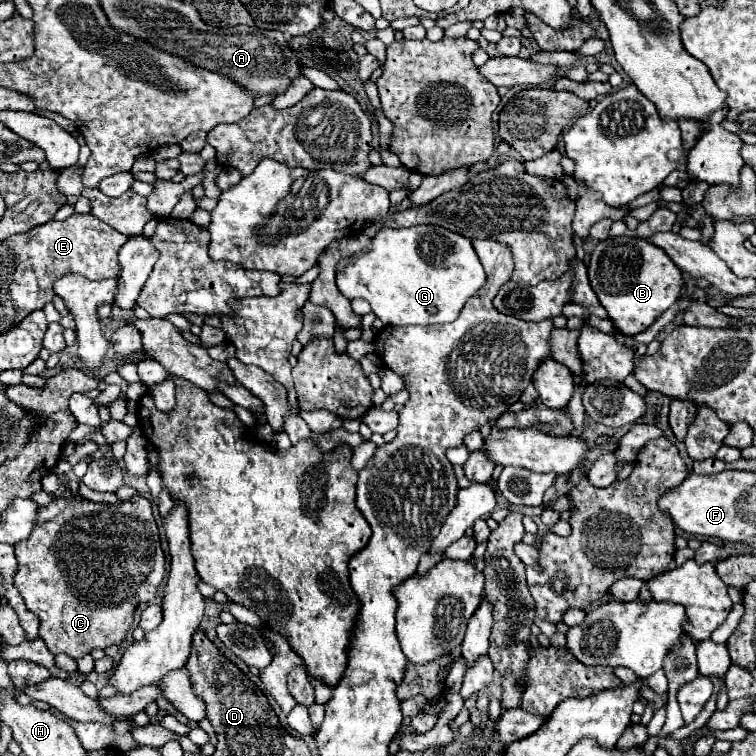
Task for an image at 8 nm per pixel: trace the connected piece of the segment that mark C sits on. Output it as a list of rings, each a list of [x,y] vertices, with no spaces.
[[[134,495],[130,501],[114,503],[114,505],[92,503],[92,501],[86,501],[80,497],[56,497],[50,505],[38,509],[38,521],[34,525],[34,531],[30,533],[28,539],[14,545],[14,549],[16,549],[16,559],[18,559],[18,571],[14,577],[14,585],[20,591],[26,607],[40,619],[40,637],[44,639],[44,643],[52,655],[66,653],[76,659],[76,657],[90,653],[92,649],[106,649],[110,645],[120,645],[126,639],[126,633],[134,621],[136,607],[140,603],[152,603],[156,599],[158,587],[164,579],[164,551],[162,551],[162,543],[160,543],[160,533],[158,533],[156,521],[152,517],[152,505],[142,495]]]

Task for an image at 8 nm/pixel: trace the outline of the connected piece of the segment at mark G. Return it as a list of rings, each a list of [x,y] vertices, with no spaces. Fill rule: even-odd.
[[[412,225],[408,229],[382,227],[368,249],[338,265],[336,283],[344,297],[366,299],[384,325],[438,325],[452,323],[460,315],[472,293],[486,283],[486,273],[468,237],[438,225]]]

